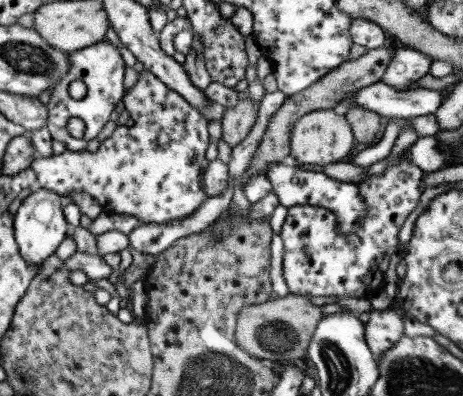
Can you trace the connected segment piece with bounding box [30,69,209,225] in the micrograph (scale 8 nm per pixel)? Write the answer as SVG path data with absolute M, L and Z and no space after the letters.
M143 69L138 82L123 95L122 102L128 114L134 120L132 128L116 128L114 134L106 138L106 144L100 144L97 152L64 151L50 157L36 156L31 168L37 174L36 186L52 190L64 198L76 192L88 193L101 206L104 213L136 216L143 224L166 225L173 221L182 221L194 214L206 200L206 191L202 187L202 176L206 172L208 159L208 119L194 108L182 95L161 82L155 74Z

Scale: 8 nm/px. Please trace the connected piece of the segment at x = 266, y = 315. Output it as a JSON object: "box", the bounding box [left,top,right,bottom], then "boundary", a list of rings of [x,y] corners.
{"box":[236,294,324,363],"boundary":[[[288,294],[273,296],[262,303],[248,303],[238,311],[236,343],[244,352],[274,363],[290,362],[308,354],[308,345],[318,321],[324,317],[322,306],[312,304],[310,297]]]}

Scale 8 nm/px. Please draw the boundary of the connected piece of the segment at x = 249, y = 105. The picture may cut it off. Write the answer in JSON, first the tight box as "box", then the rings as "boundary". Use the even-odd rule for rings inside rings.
{"box":[221,97,259,148],"boundary":[[[249,97],[238,100],[234,108],[230,108],[221,118],[222,139],[231,148],[238,146],[248,136],[252,125],[258,119],[259,105]]]}

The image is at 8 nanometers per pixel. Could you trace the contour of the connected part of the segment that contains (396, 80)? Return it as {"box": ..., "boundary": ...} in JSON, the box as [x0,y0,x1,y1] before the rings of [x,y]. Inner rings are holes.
{"box":[380,44,432,91],"boundary":[[[403,44],[396,45],[380,82],[396,91],[406,91],[430,72],[431,64],[432,60],[426,54]]]}

